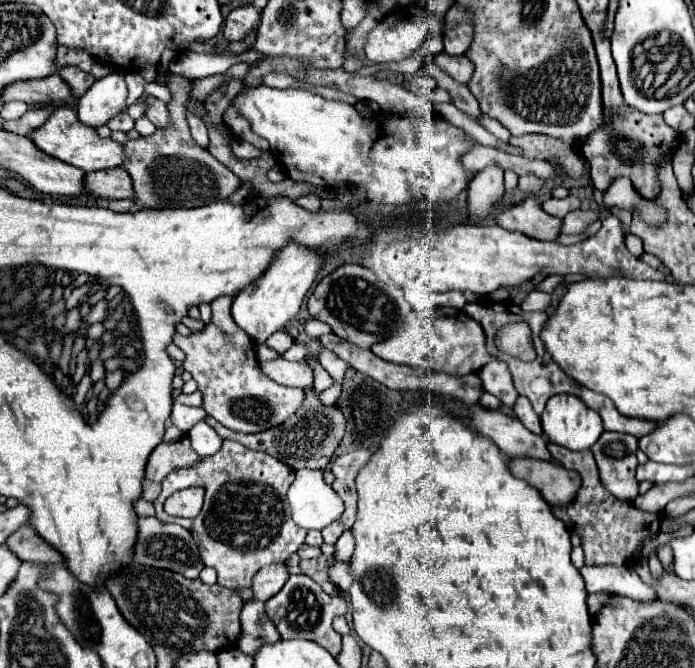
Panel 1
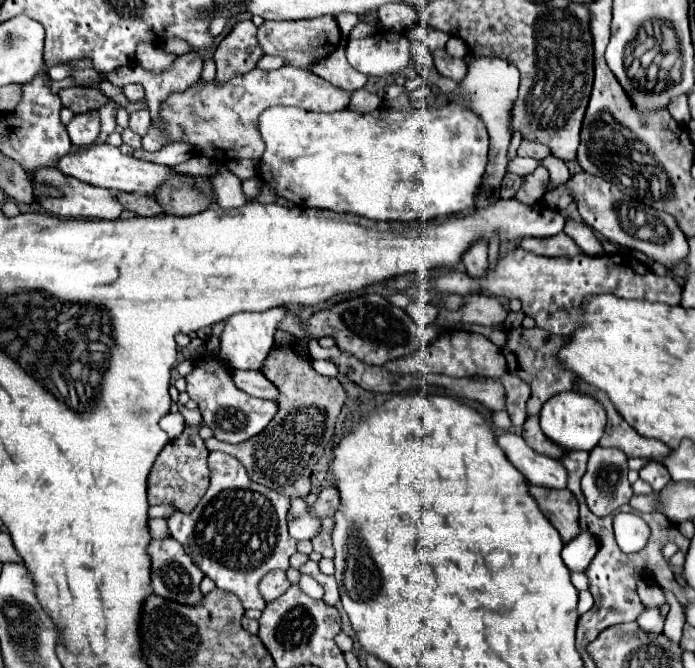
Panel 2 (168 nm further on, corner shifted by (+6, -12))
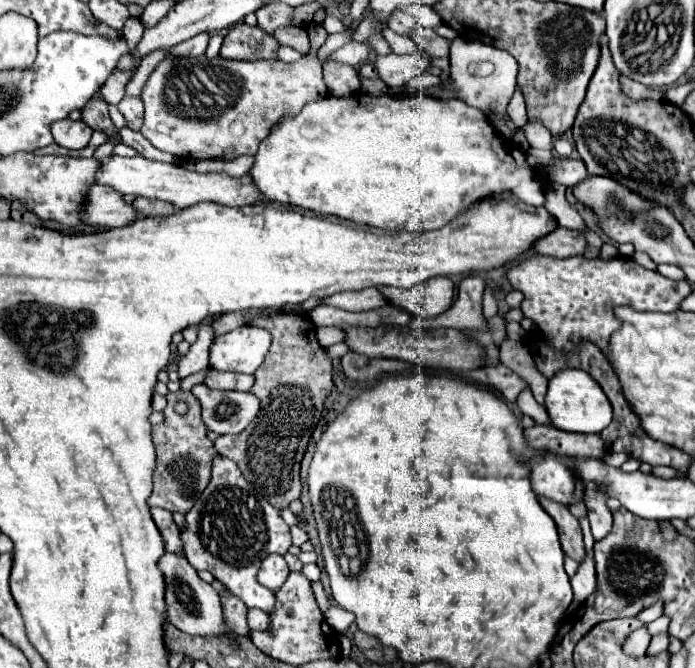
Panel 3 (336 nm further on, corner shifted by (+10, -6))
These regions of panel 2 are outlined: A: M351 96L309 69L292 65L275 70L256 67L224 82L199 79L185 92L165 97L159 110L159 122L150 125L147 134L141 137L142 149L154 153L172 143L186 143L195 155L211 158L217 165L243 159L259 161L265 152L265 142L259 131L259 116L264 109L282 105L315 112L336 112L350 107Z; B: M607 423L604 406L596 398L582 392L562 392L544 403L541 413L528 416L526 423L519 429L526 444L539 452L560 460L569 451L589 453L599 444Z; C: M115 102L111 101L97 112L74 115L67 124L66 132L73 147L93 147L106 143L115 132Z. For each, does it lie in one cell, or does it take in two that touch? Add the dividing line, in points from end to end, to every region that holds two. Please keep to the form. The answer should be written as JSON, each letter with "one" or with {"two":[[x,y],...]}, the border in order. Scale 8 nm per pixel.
{"A":"one","B":{"two":[[539,414],[541,430],[567,452]]},"C":{"two":[[99,111],[97,114],[99,118],[99,131],[90,144],[91,146]]}}

